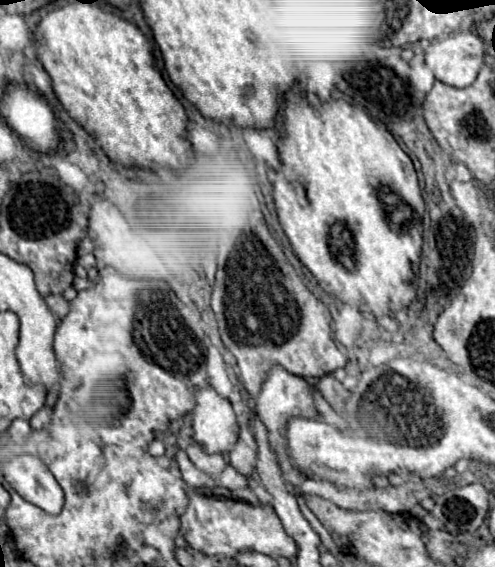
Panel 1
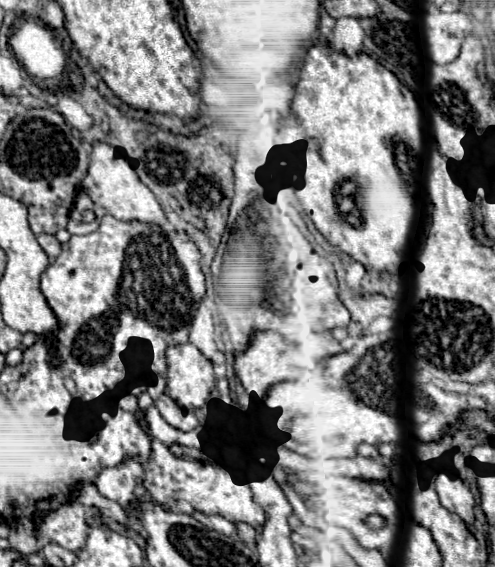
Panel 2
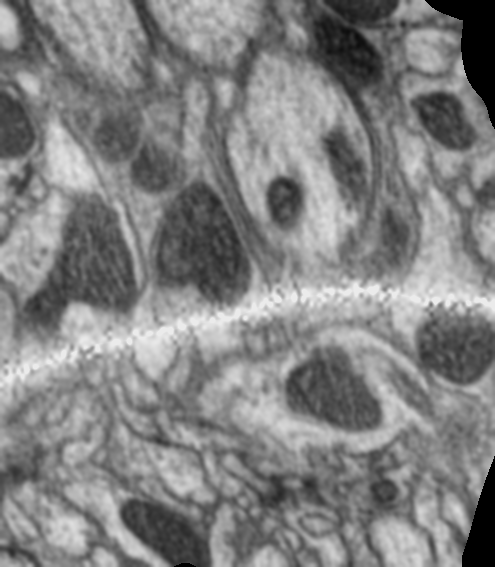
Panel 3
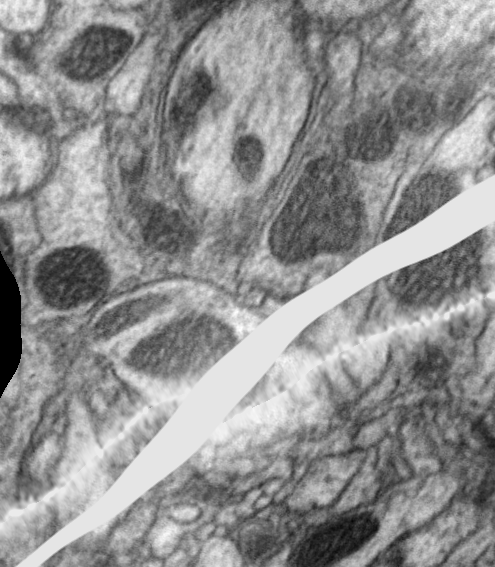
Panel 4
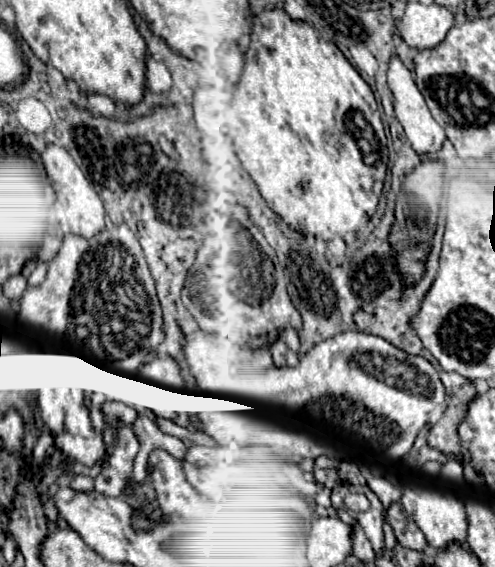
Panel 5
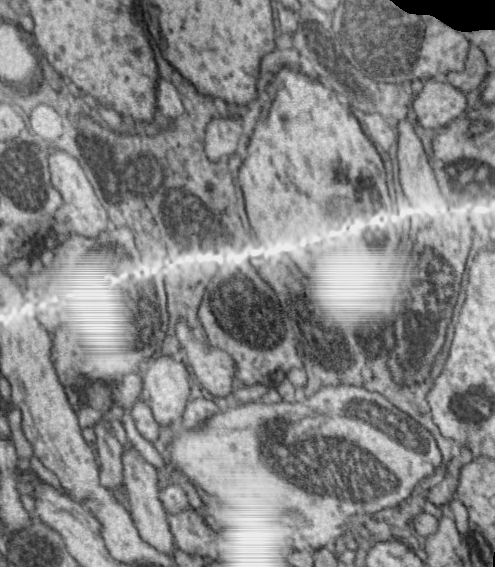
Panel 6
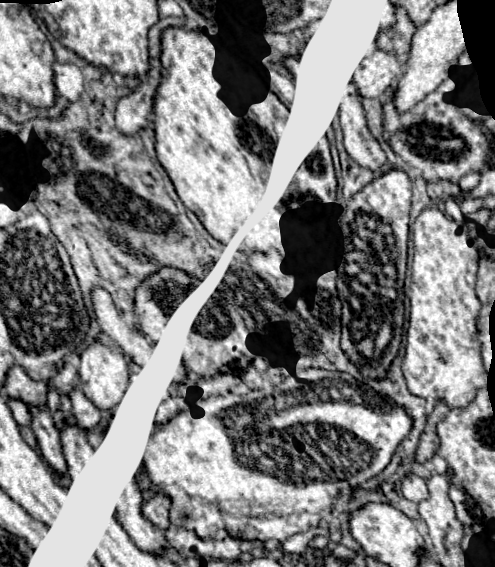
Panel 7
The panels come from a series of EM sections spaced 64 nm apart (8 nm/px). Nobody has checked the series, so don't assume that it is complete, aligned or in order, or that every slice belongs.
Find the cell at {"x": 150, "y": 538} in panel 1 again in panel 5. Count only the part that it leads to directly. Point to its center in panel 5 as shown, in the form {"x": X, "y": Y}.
{"x": 117, "y": 476}

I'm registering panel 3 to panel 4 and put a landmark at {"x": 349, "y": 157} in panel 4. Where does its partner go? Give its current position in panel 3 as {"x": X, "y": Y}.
{"x": 177, "y": 188}

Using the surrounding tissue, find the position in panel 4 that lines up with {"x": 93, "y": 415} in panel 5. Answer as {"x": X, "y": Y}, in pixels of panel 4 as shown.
{"x": 445, "y": 399}

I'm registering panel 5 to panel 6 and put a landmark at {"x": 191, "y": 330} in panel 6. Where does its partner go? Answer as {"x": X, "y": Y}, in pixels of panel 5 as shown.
{"x": 182, "y": 315}

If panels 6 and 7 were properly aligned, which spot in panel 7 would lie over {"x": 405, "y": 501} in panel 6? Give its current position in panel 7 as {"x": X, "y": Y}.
{"x": 389, "y": 471}

